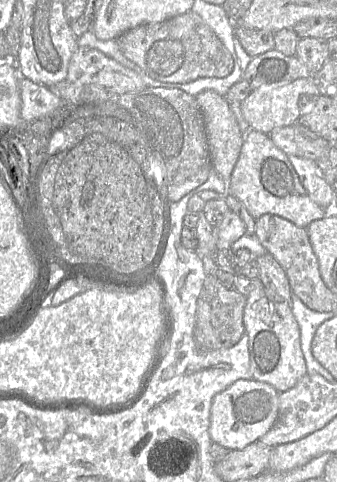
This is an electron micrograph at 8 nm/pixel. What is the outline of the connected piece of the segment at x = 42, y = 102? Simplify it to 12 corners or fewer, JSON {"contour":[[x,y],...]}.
{"contour":[[19,80],[20,116],[32,121],[62,99],[49,87]]}

